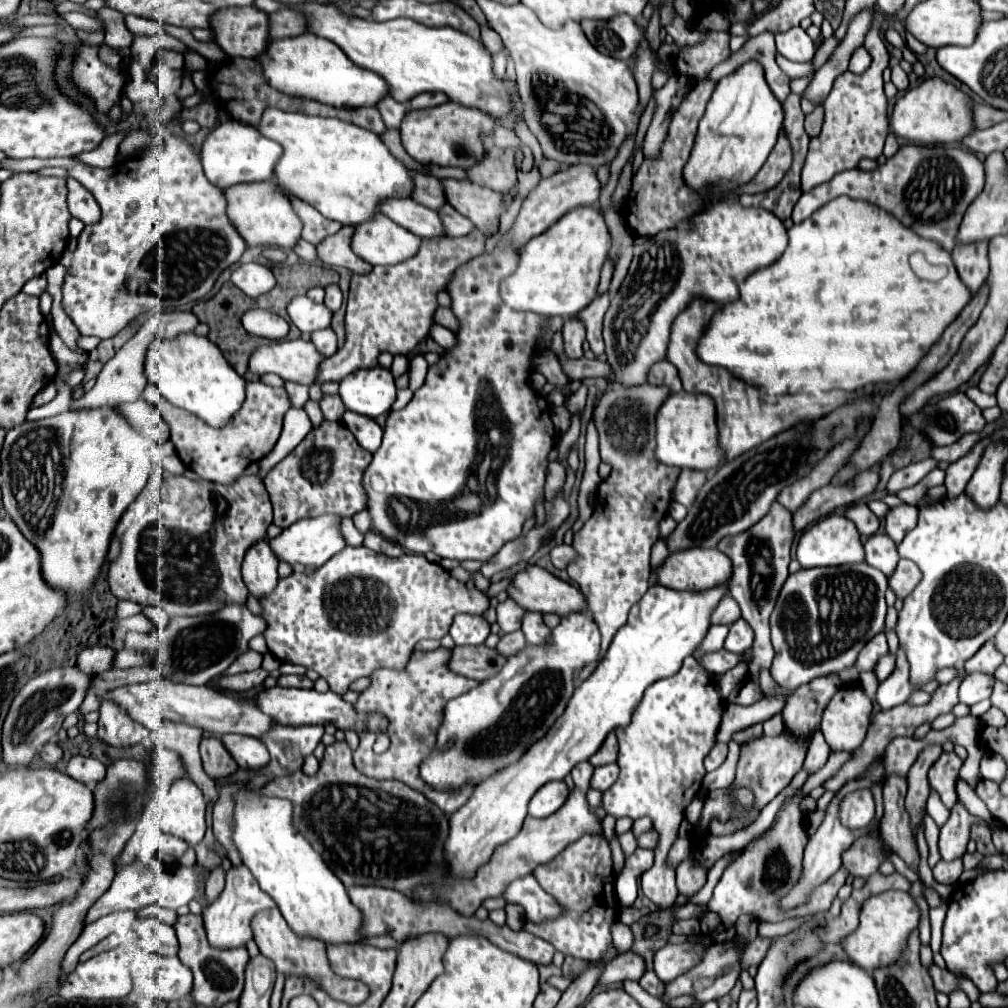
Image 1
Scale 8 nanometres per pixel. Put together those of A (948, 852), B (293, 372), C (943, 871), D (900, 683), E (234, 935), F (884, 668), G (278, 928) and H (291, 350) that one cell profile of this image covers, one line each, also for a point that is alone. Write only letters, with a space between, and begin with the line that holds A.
A
B H
C
D
E
F
G

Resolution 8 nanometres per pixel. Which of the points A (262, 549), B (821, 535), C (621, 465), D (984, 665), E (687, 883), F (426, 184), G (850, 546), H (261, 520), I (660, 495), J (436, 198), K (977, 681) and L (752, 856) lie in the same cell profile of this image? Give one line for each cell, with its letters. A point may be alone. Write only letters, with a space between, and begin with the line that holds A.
A
B G
C I
D
E
F J
H
K
L

